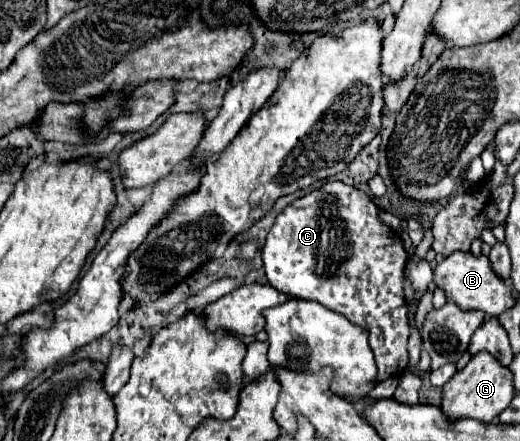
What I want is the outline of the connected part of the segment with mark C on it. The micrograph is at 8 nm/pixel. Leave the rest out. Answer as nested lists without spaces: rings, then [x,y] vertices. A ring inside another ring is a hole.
[[[328,181],[288,205],[270,229],[262,261],[268,283],[296,299],[312,299],[370,333],[378,377],[400,377],[408,369],[408,307],[402,291],[406,265],[402,237],[380,219],[374,201],[358,187]]]

